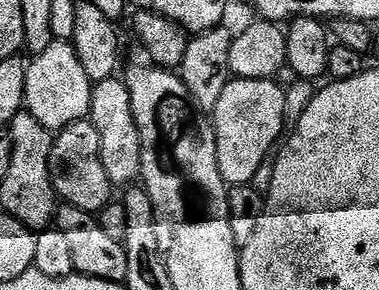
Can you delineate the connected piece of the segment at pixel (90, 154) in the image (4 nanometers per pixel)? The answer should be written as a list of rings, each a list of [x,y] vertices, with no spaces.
[[[84,119],[58,130],[54,134],[47,162],[60,202],[81,207],[81,211],[93,214],[112,204],[113,186],[109,175],[105,175],[105,163],[101,163],[101,139],[97,135],[97,127],[93,127],[90,120]]]

